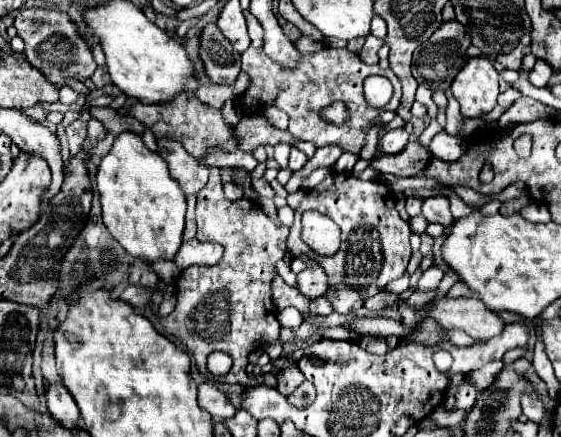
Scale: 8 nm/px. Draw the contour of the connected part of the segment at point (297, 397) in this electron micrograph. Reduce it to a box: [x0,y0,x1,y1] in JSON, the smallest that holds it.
[288,380,316,408]

